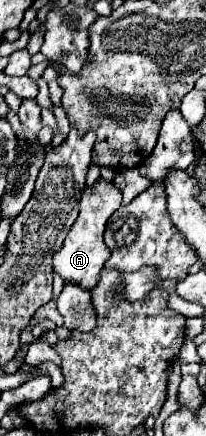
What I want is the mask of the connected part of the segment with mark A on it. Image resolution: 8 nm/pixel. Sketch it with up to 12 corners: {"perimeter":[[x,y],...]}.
{"perimeter":[[104,178],[82,192],[80,214],[54,270],[92,290],[110,248],[108,218],[122,192]]}

